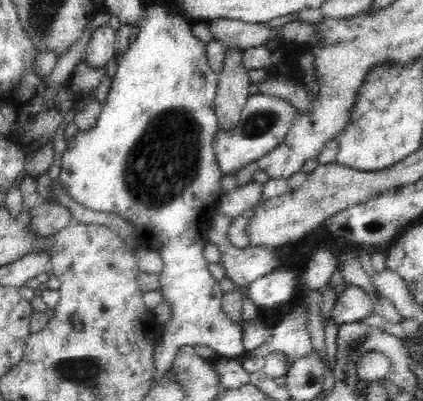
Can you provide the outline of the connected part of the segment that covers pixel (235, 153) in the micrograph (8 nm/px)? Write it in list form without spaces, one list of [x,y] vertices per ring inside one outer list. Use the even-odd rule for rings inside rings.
[[[263,93],[251,94],[242,108],[241,118],[234,128],[222,130],[218,128],[214,138],[214,158],[218,161],[218,167],[224,175],[230,175],[250,162],[257,161],[264,154],[268,154],[286,138],[290,132],[296,108],[290,101],[280,97],[267,96]]]

